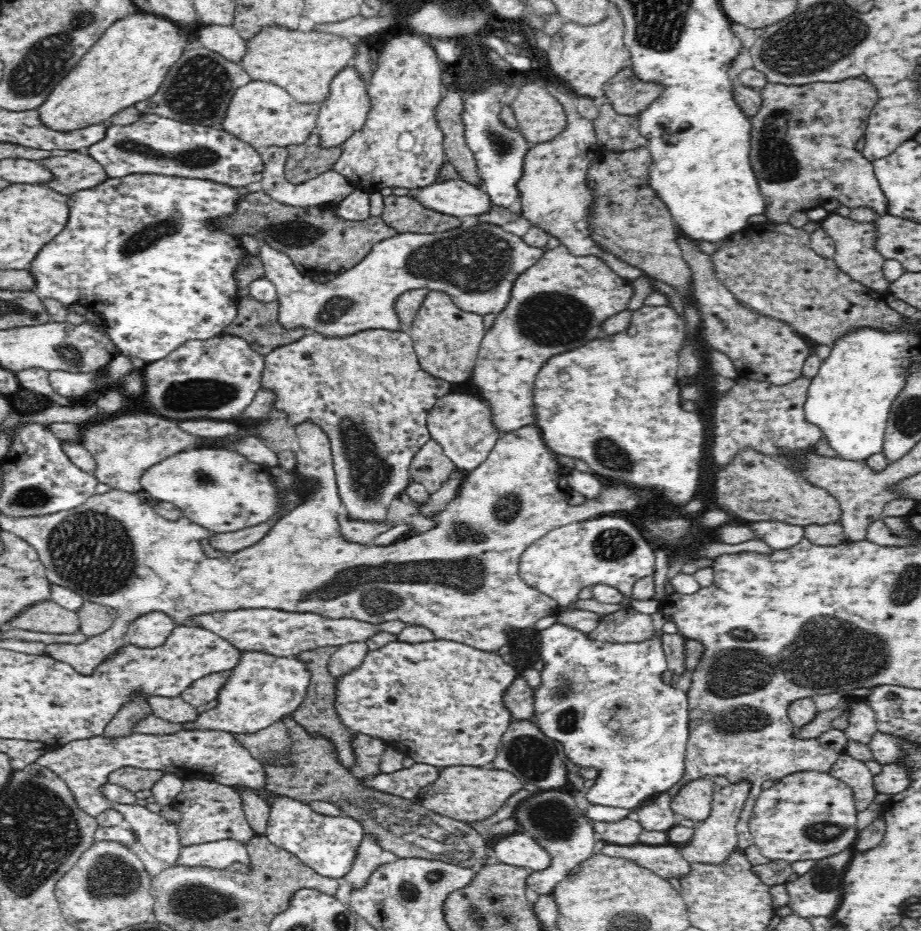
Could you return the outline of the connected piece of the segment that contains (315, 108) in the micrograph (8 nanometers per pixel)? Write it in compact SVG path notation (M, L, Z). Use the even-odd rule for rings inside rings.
M251 80L233 95L222 124L223 130L260 150L270 146L288 148L304 144L316 132L321 104L300 104L280 86Z

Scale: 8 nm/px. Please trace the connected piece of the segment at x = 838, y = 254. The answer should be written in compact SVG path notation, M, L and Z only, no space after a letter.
M833 212L820 222L820 226L835 242L833 259L838 268L860 284L872 289L876 295L884 294L888 290L890 282L884 278L883 262L885 258L875 249L877 237L875 222L858 222Z

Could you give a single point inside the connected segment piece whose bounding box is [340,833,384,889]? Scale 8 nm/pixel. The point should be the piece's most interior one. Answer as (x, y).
(367, 860)

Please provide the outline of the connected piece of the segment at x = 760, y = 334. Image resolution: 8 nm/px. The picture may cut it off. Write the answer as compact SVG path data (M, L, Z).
M678 231L676 242L692 271L692 297L702 317L700 329L704 342L717 352L728 355L740 376L770 381L782 386L802 376L804 362L812 352L806 340L780 319L756 313L742 305L714 275L711 254L704 253L697 241Z

